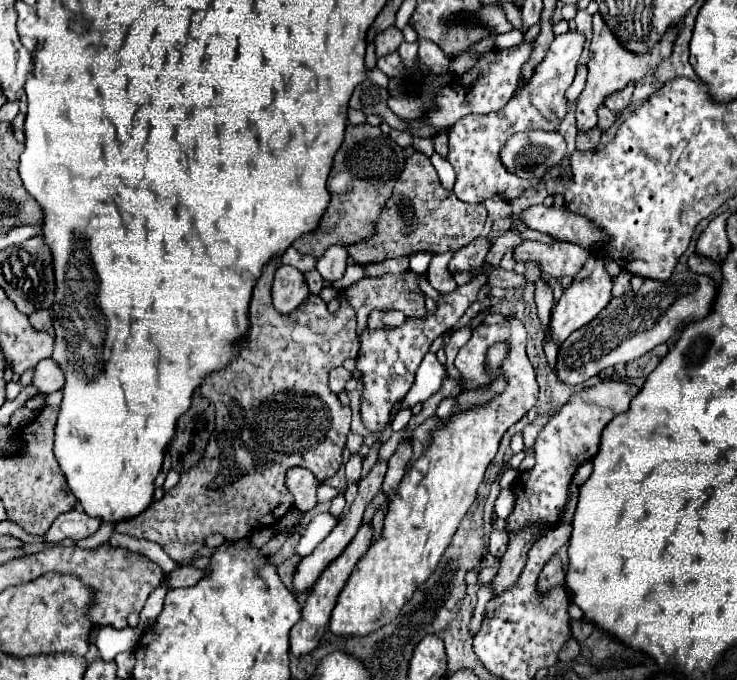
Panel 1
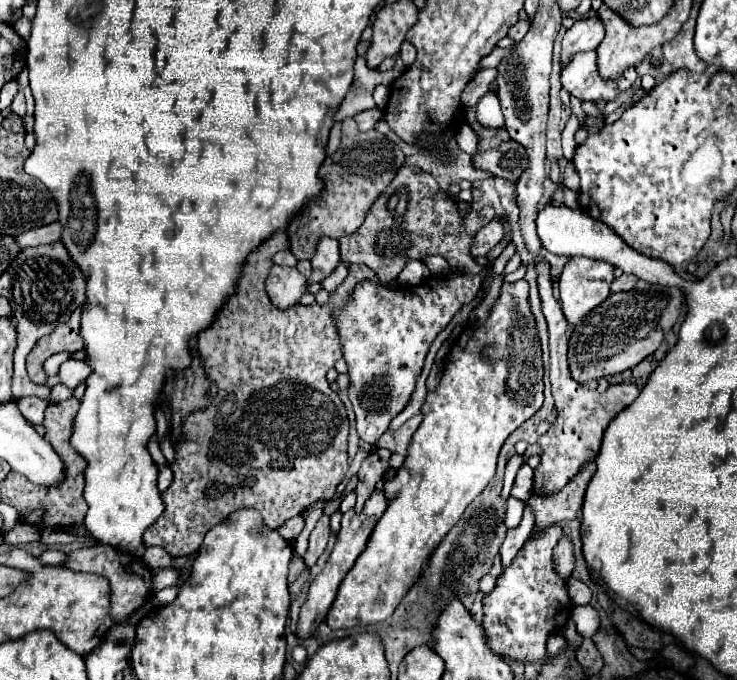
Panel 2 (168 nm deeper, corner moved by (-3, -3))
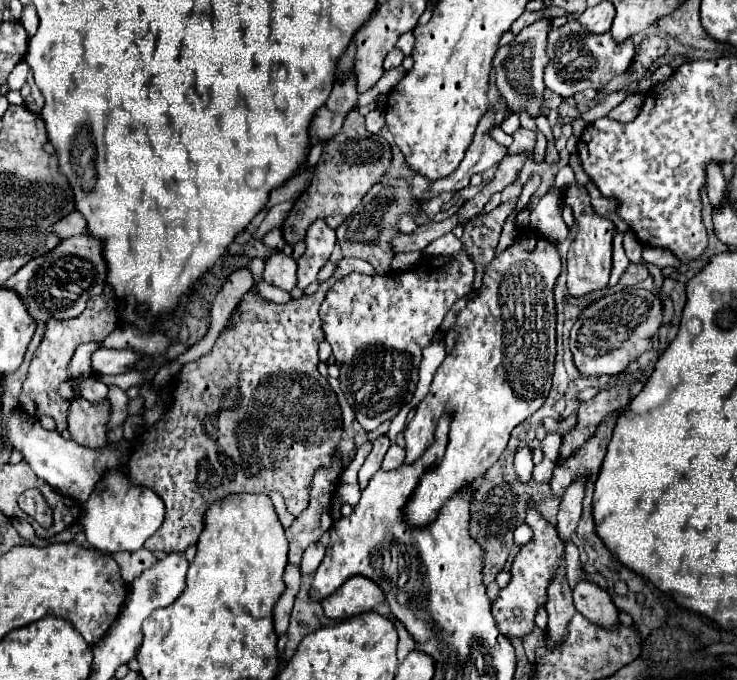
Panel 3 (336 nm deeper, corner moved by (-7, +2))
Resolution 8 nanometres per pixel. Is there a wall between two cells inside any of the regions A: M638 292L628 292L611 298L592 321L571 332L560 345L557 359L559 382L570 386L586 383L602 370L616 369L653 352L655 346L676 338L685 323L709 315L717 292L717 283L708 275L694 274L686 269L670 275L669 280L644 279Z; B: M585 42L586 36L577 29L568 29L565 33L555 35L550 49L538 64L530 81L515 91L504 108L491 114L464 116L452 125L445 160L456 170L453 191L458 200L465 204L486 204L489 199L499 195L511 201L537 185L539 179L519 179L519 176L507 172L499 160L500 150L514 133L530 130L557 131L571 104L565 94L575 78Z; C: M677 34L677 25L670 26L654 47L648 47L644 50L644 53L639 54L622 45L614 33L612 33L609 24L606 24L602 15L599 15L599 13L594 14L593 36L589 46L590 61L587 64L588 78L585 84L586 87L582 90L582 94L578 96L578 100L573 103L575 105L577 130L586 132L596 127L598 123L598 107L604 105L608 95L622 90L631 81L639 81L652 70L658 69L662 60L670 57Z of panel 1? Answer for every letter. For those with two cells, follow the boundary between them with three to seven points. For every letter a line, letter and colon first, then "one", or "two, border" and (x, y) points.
A: one
B: one
C: one

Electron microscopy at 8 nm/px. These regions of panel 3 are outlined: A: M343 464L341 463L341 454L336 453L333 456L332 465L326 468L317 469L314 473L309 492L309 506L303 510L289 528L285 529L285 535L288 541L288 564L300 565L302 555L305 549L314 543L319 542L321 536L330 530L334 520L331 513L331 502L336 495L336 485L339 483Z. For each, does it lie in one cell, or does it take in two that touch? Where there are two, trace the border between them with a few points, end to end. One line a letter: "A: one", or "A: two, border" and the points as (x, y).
A: one

